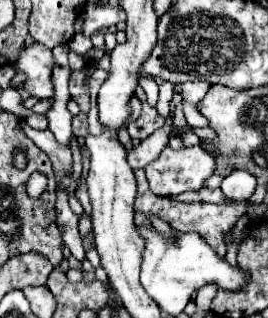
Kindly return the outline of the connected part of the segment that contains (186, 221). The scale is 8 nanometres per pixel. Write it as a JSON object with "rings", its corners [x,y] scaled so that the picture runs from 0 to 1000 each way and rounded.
{"rings":[[[507,531],[507,569],[515,569],[515,613],[507,613],[507,664],[522,670],[582,670],[597,689],[612,689],[634,714],[664,720],[664,726],[724,726],[739,739],[754,739],[828,808],[843,802],[843,770],[836,770],[836,745],[843,733],[881,708],[881,695],[918,676],[925,638],[918,632],[843,632],[828,645],[806,638],[672,638],[649,632],[634,619],[590,619],[560,601],[545,557],[537,557],[537,531]]]}

